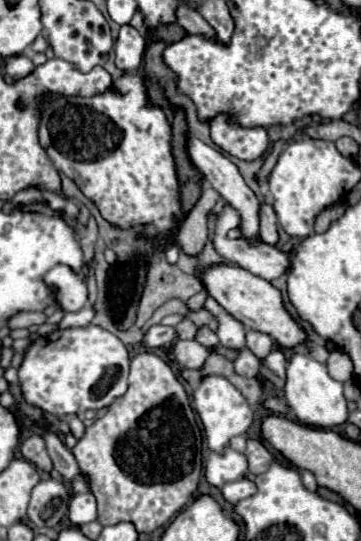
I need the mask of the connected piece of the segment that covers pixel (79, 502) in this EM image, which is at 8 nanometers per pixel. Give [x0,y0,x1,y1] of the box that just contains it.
[69,493,97,525]

